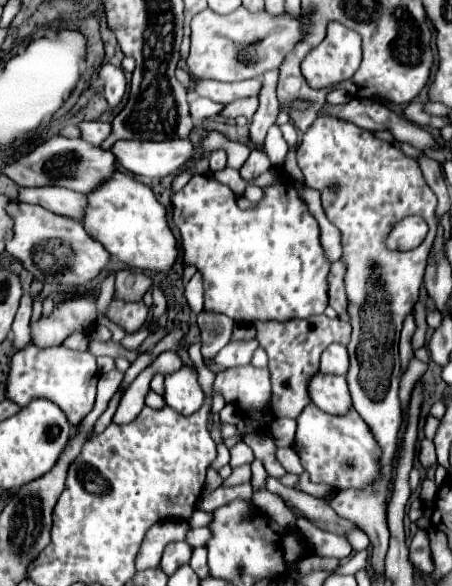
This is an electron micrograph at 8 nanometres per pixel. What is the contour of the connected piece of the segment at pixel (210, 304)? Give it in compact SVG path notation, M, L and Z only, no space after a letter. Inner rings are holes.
M284 165L276 169L274 183L264 187L264 197L254 209L240 209L232 189L206 175L192 175L186 187L174 193L172 203L184 261L186 265L196 265L204 277L204 309L224 313L236 323L252 323L254 319L306 319L324 313L328 307L330 261L320 243L318 221L304 203L296 183L286 175Z

